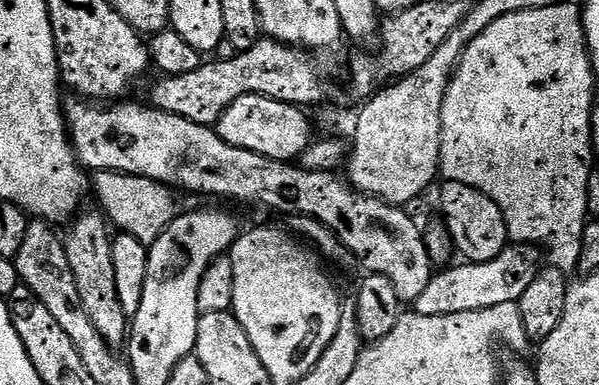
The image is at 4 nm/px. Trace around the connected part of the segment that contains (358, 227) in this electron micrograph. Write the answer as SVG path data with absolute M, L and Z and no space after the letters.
M72 96L63 103L64 117L68 123L68 132L72 149L85 171L97 172L113 170L118 173L148 177L152 181L161 182L169 188L189 190L192 194L209 194L212 198L233 198L236 202L249 202L252 206L265 206L268 210L277 210L280 214L300 214L301 219L316 218L326 228L330 228L340 237L340 243L352 253L357 263L365 266L368 274L381 274L394 284L394 292L398 292L401 303L414 304L426 284L430 284L434 267L428 249L424 243L425 231L416 227L416 222L407 213L407 209L391 206L381 198L372 198L362 194L355 186L343 177L323 170L310 172L299 164L279 162L270 156L262 156L258 152L246 152L246 148L234 148L234 144L226 144L222 136L213 127L194 124L182 116L168 114L158 110L151 104L139 106L136 102L120 100L108 104L103 110L101 103L79 96Z

